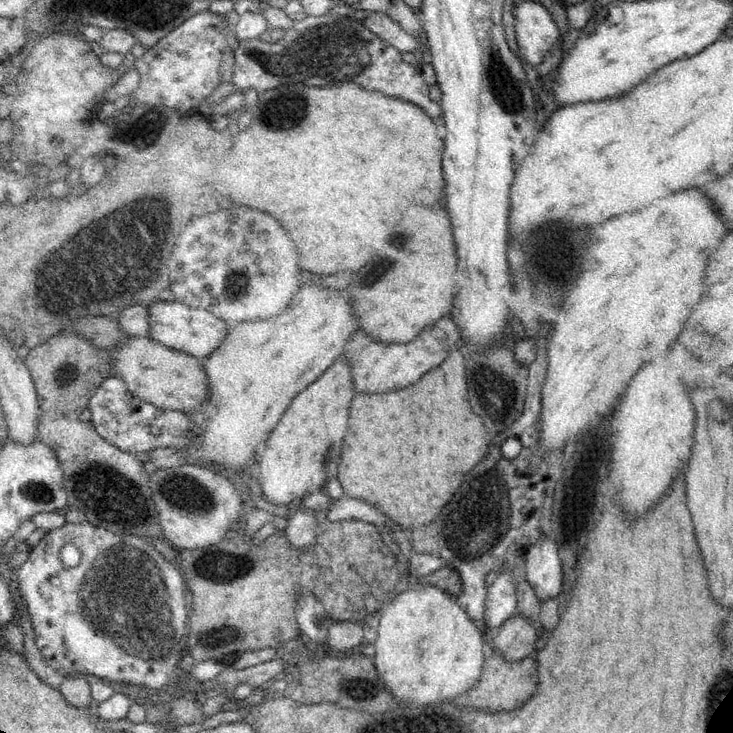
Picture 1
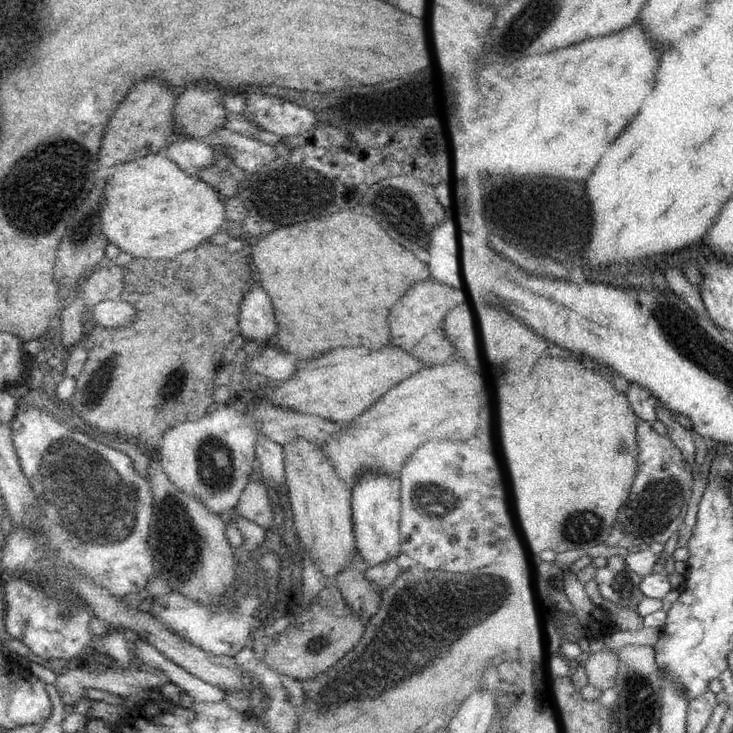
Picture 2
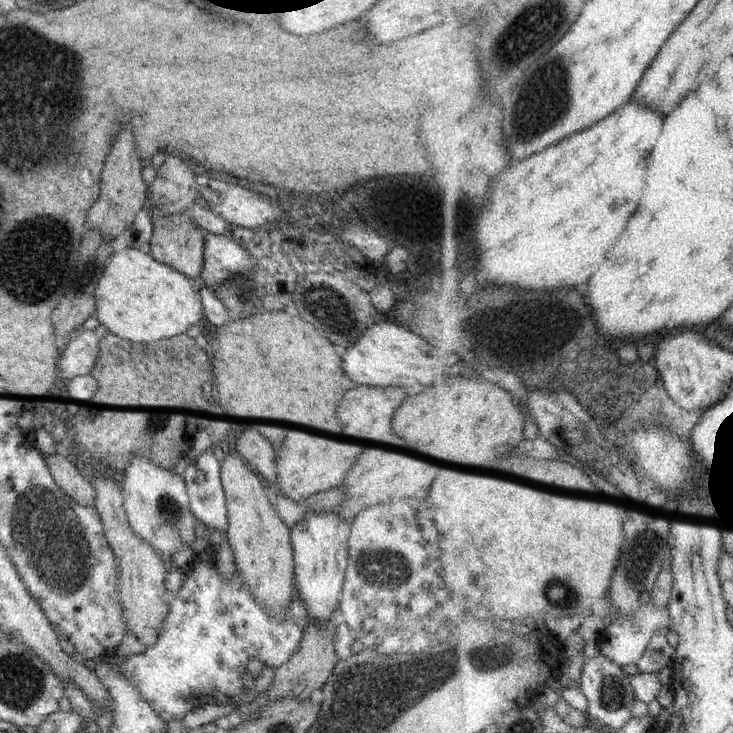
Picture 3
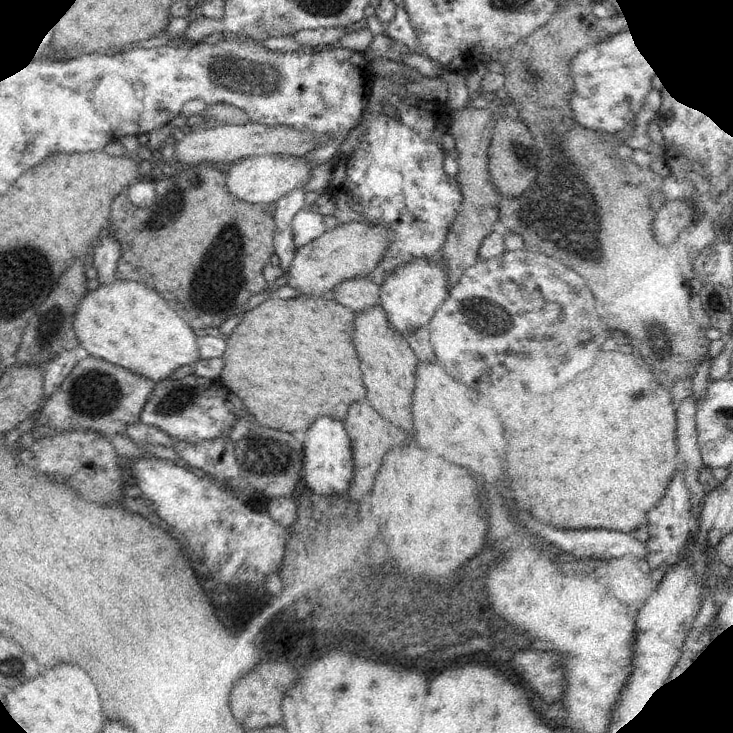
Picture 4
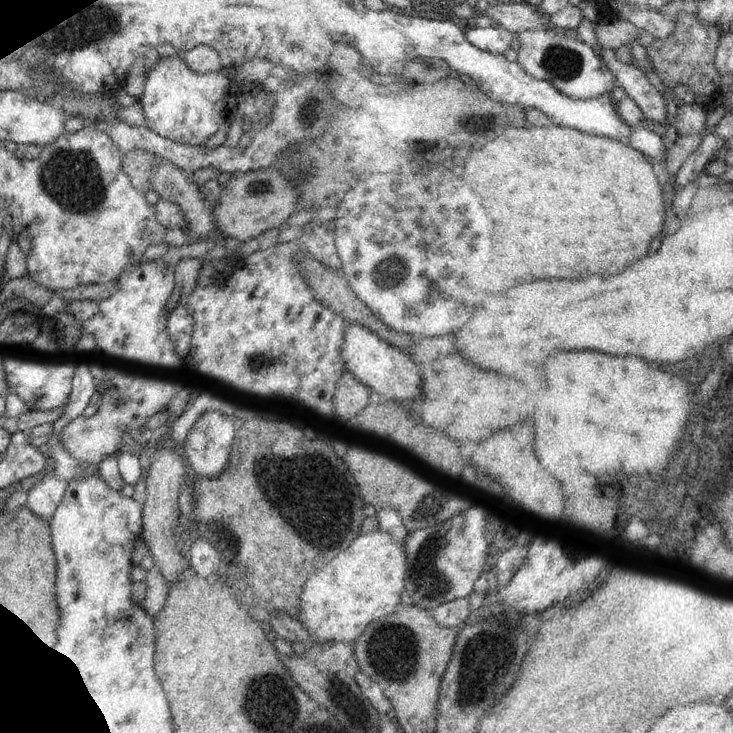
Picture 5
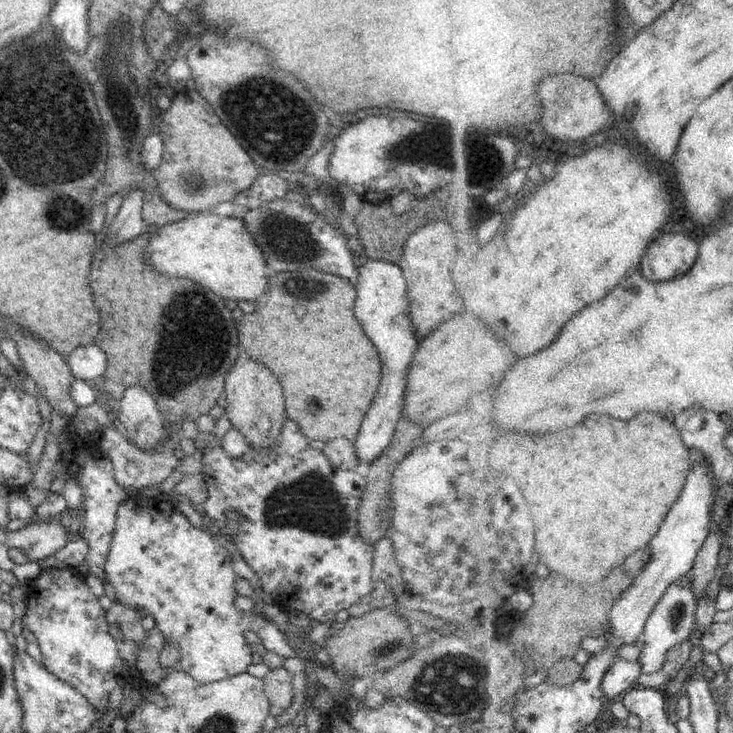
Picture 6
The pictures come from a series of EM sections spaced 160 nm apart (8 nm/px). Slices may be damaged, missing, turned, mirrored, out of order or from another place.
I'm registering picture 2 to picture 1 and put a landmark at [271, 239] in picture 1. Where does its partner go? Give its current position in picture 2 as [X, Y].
[482, 491]

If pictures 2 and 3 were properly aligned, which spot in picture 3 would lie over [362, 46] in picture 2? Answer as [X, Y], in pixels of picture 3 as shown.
[300, 144]

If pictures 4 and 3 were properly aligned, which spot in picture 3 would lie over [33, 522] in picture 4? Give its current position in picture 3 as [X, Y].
[214, 96]

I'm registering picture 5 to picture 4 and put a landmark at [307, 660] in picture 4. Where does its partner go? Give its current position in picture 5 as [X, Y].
[674, 534]

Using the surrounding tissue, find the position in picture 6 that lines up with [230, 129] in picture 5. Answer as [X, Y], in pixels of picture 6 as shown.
[364, 726]

